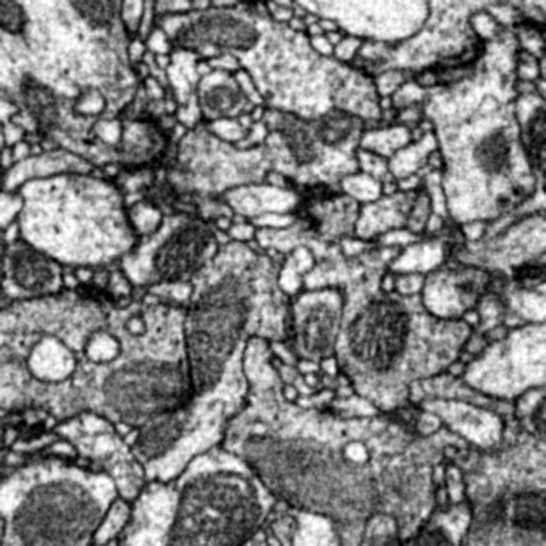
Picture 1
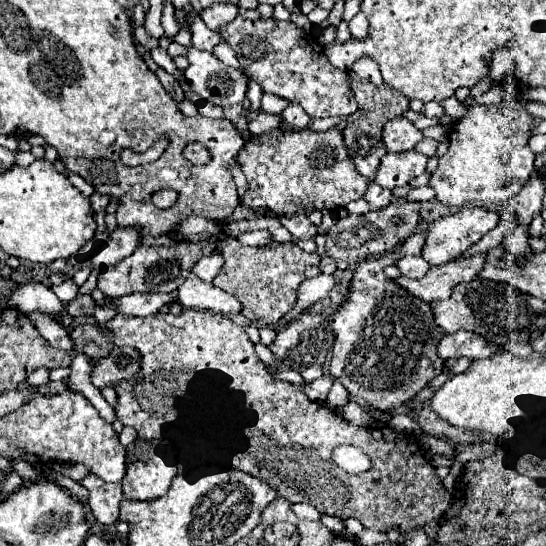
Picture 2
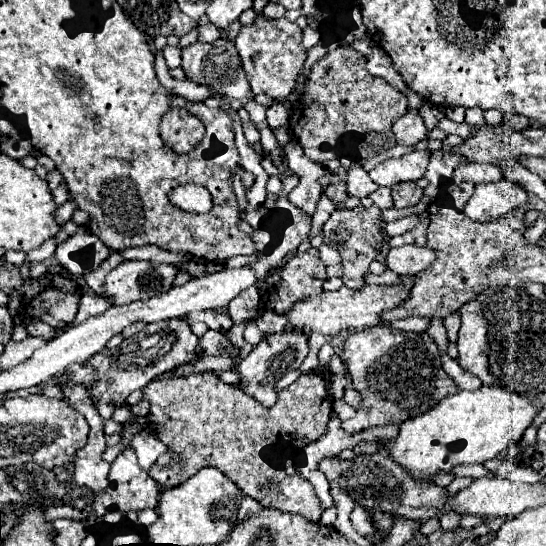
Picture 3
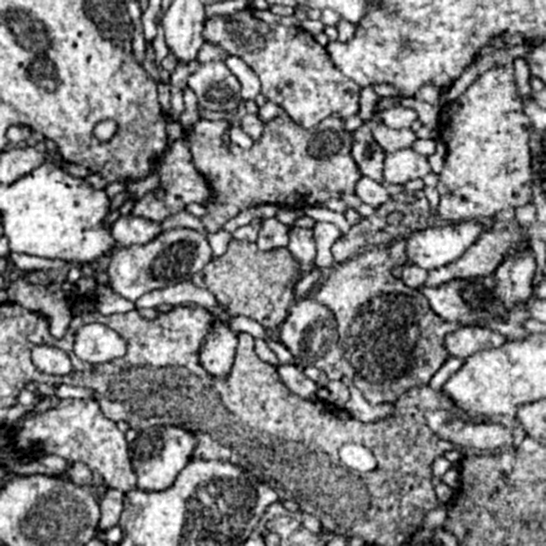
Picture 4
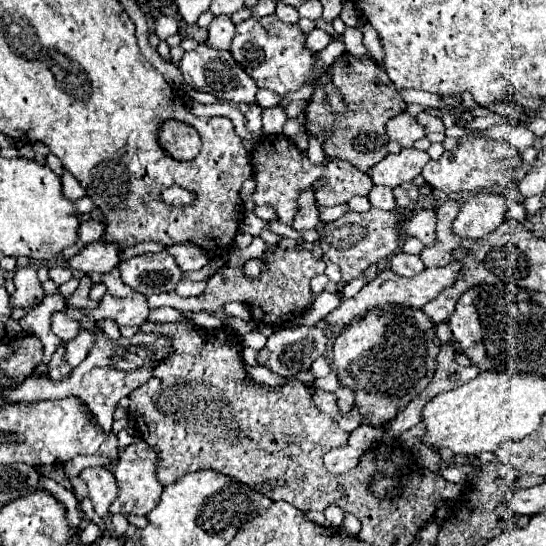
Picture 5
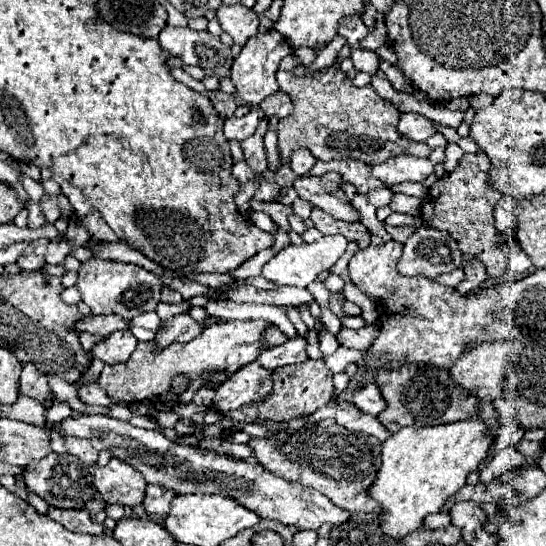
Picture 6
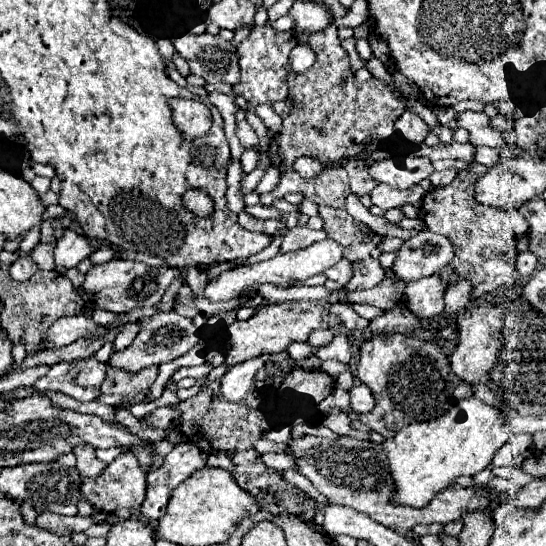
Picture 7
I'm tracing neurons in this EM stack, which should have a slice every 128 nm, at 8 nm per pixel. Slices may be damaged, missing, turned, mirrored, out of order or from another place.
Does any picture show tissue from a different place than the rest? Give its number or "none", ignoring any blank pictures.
none

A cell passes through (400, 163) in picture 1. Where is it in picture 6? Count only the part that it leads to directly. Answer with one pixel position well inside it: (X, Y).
(402, 168)

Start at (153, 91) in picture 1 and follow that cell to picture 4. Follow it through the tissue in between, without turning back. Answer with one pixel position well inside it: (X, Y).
(149, 63)

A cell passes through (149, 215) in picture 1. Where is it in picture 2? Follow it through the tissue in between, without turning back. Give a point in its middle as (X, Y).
(124, 242)

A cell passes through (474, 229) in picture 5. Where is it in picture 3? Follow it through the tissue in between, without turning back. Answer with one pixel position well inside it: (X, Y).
(490, 200)

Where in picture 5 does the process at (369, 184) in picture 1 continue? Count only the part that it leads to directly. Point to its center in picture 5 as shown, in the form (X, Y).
(382, 198)

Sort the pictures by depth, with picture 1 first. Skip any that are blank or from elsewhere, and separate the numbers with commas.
1, 4, 2, 5, 3, 7, 6

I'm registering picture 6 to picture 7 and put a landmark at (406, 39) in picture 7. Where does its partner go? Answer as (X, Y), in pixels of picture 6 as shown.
(406, 39)

